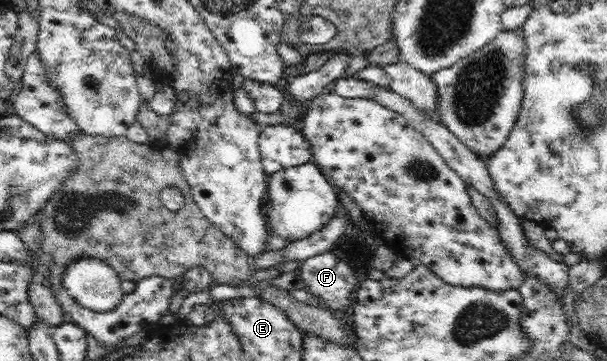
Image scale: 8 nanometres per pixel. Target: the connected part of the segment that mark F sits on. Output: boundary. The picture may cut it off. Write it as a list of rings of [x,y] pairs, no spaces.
[[[330,250],[303,261],[300,277],[306,286],[305,291],[328,305],[328,309],[346,312],[353,304],[359,282],[353,270],[348,268]]]

